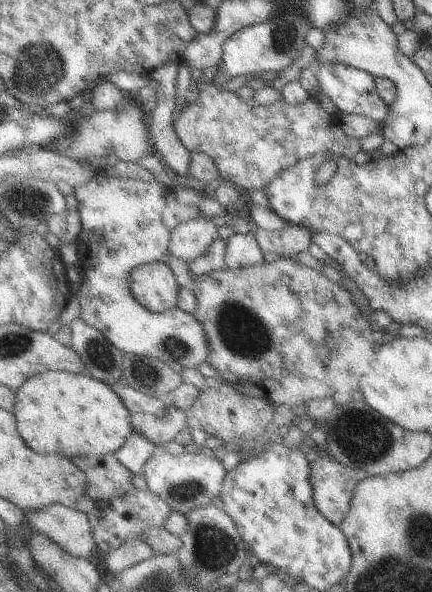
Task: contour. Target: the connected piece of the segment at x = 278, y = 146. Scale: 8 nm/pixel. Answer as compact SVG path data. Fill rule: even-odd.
M218 65L202 72L204 76L198 83L199 95L192 104L187 103L186 108L178 111L172 126L184 148L191 154L203 153L213 158L219 167L219 176L226 182L231 182L240 190L255 192L264 190L281 170L290 168L307 156L318 154L334 154L334 156L346 156L353 160L361 150L360 139L352 138L342 132L340 121L336 115L329 114L319 98L311 96L304 104L292 105L282 99L274 104L262 106L256 104L253 99L243 101L238 92L225 90L222 85L228 76L219 69Z

